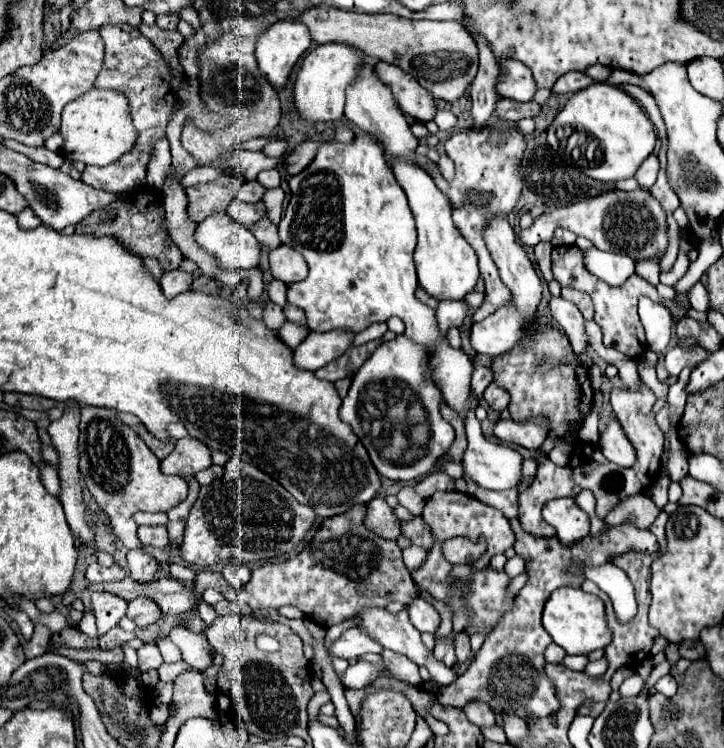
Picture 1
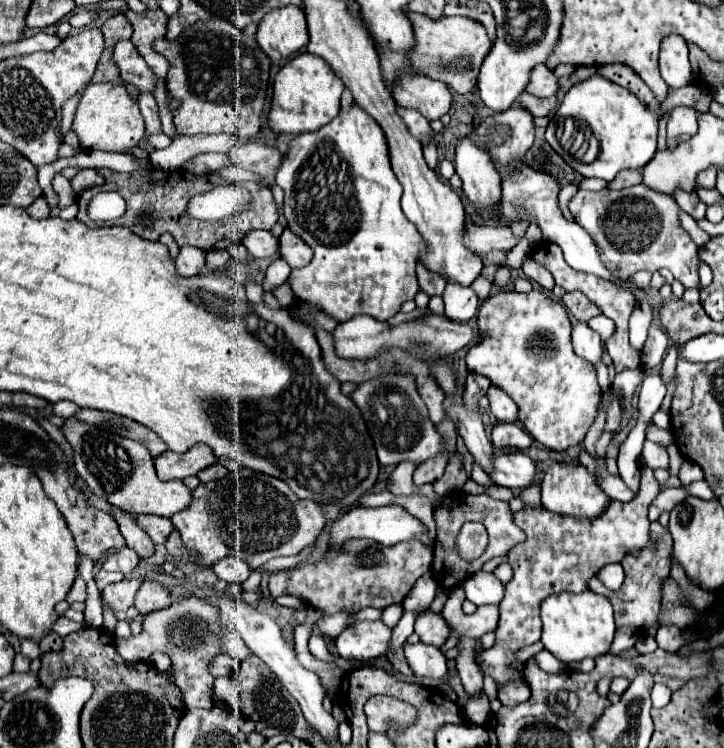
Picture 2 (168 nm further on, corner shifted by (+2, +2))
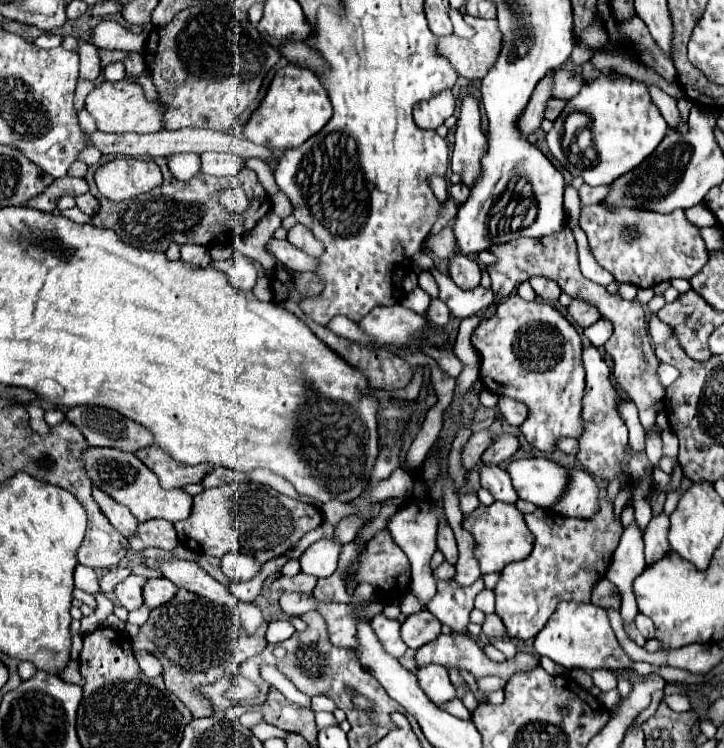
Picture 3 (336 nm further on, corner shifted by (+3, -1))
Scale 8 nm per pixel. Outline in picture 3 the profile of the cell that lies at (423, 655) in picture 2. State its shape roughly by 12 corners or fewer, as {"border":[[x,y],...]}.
{"border":[[444,667],[418,669],[420,687],[442,707],[456,697]]}

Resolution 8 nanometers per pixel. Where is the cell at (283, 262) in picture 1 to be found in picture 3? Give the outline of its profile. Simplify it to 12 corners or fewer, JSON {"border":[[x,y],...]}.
{"border":[[300,223],[288,231],[288,241],[308,255],[324,253],[322,241]]}

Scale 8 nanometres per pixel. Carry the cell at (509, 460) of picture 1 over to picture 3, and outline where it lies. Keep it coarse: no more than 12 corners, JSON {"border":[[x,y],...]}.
{"border":[[546,457],[514,459],[518,497],[550,509],[570,483],[568,469]]}

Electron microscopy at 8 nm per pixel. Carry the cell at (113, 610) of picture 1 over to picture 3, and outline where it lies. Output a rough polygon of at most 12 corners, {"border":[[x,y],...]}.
{"border":[[130,575],[116,585],[120,605],[134,611],[144,605],[144,577]]}

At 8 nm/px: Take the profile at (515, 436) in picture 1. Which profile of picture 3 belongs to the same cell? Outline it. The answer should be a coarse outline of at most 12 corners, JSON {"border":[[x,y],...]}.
{"border":[[504,433],[484,451],[480,461],[504,465],[520,447],[514,435]]}

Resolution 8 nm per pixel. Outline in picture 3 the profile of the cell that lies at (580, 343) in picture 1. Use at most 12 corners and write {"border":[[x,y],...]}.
{"border":[[586,347],[586,389],[576,459],[630,491],[652,477],[628,445],[618,391],[596,347]]}

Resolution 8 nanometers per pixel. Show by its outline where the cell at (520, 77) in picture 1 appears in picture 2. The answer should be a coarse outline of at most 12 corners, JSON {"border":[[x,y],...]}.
{"border":[[545,64],[531,70],[525,92],[549,98],[557,92],[557,78]]}

